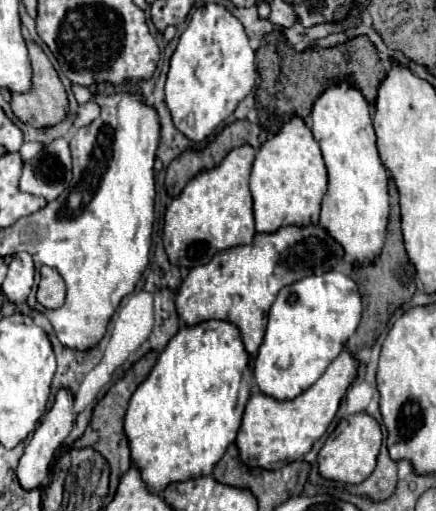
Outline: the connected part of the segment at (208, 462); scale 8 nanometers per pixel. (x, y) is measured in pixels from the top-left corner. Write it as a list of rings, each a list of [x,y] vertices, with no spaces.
[[[205,320],[195,326],[183,324],[169,340],[149,376],[133,392],[123,426],[131,446],[131,460],[141,470],[151,492],[163,492],[169,482],[211,474],[213,466],[223,458],[227,446],[239,432],[253,386],[253,368],[249,362],[251,356],[243,346],[239,328],[227,320]]]

